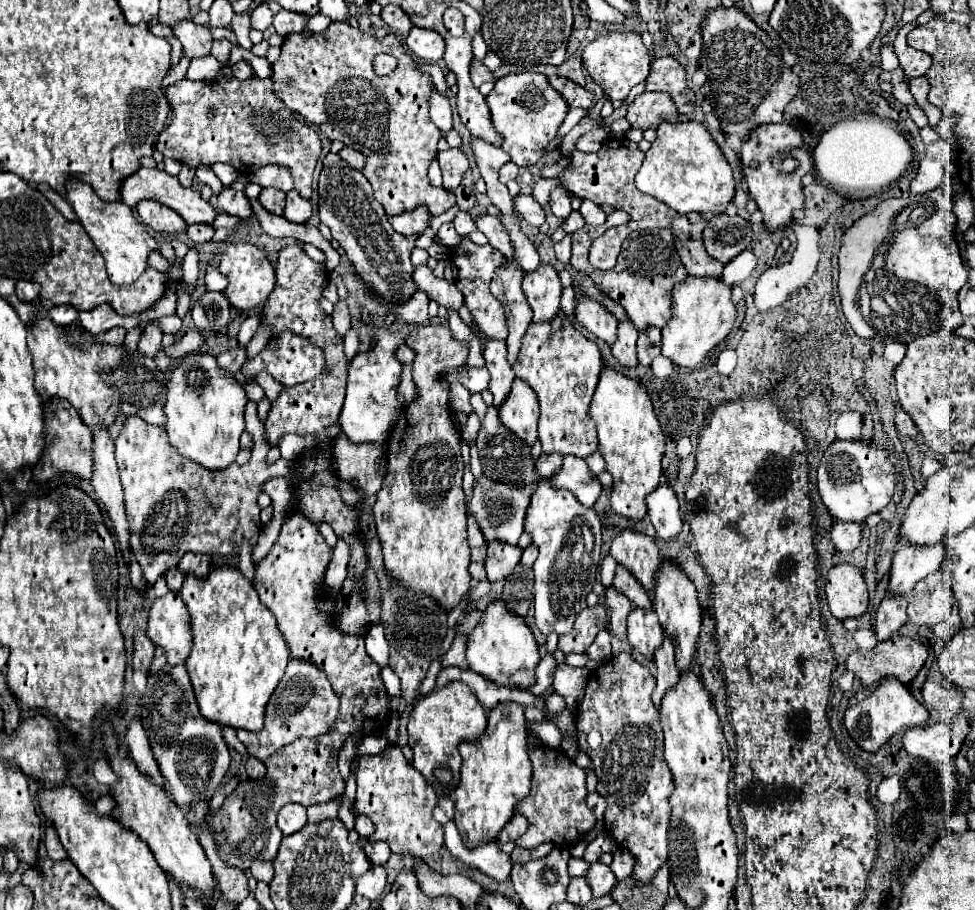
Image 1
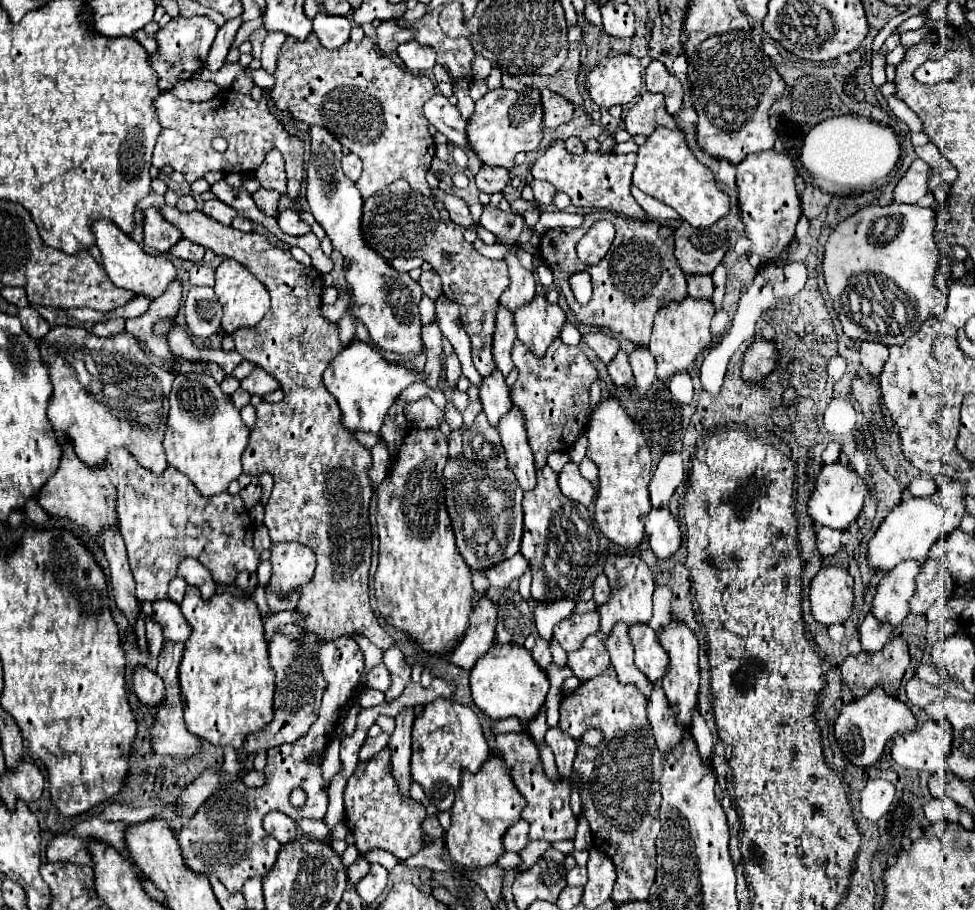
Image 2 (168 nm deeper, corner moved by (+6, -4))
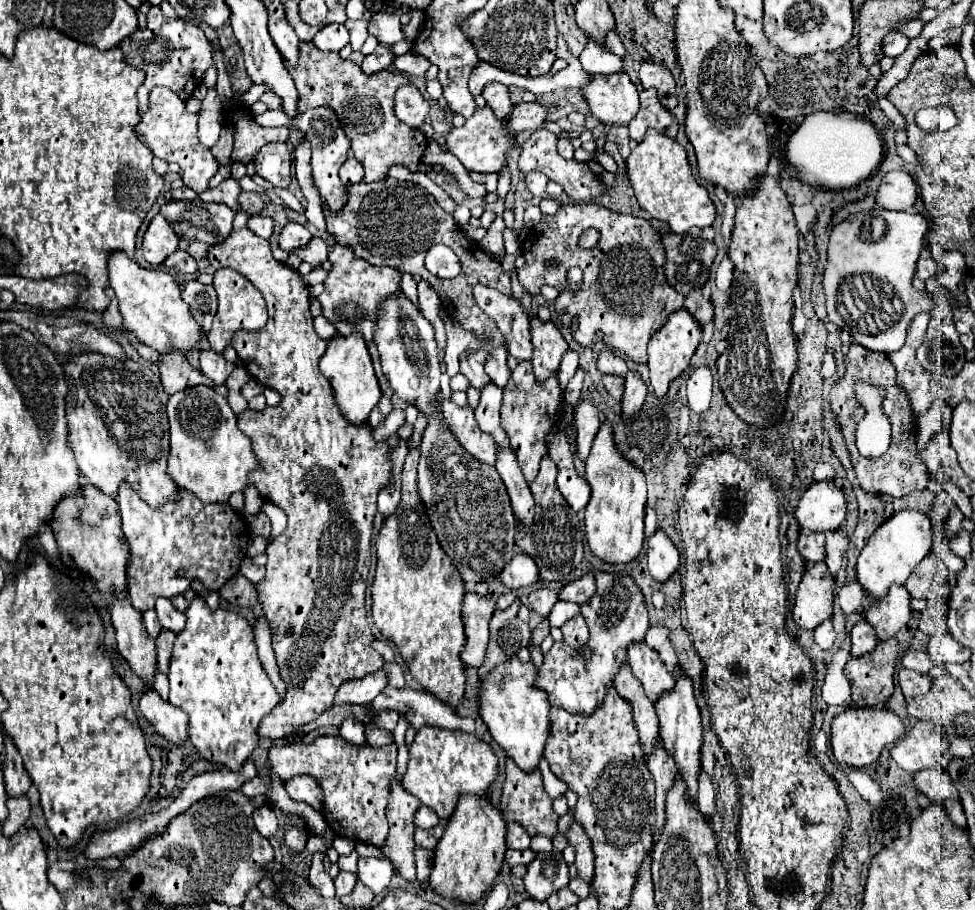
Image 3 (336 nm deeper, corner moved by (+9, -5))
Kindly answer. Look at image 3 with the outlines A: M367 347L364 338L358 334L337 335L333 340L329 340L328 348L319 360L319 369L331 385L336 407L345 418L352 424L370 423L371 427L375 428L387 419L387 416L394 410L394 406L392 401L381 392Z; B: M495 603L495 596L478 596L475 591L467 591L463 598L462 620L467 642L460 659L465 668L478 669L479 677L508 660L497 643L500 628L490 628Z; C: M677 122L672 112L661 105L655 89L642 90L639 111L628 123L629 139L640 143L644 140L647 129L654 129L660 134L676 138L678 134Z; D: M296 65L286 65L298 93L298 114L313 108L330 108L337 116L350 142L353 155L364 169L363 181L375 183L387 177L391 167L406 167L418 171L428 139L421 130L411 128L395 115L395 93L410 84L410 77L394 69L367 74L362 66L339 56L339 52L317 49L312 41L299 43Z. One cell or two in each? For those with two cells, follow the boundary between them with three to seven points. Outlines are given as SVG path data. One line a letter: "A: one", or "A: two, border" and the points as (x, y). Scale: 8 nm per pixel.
A: two, border (383, 395), (372, 408), (367, 419), (369, 422)
B: two, border (490, 628), (485, 654), (478, 669)
C: one
D: one

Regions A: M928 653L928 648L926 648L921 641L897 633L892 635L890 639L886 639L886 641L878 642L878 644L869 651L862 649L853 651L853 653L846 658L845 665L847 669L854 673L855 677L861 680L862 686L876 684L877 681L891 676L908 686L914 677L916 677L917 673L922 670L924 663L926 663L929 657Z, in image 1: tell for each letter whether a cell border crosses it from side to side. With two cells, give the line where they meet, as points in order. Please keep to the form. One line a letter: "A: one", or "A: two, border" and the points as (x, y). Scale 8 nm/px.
A: one

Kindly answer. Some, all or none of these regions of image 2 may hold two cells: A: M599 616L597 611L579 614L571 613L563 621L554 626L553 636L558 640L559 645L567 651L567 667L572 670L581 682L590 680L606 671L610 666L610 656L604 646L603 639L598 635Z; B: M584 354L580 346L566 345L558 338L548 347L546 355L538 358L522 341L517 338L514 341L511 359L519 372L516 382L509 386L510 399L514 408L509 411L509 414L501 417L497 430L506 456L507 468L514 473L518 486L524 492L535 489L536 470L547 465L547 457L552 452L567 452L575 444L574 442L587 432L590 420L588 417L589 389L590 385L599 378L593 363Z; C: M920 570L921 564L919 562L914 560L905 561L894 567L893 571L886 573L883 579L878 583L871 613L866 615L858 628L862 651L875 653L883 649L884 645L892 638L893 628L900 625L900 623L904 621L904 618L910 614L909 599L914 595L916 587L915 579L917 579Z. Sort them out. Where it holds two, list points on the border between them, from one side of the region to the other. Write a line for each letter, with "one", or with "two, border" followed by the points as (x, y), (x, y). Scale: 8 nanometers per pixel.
A: two, border (597, 634), (590, 634), (575, 650), (567, 652)
B: two, border (514, 407), (522, 415), (528, 446), (531, 450), (536, 469)
C: two, border (871, 611), (880, 621), (888, 623), (893, 627)

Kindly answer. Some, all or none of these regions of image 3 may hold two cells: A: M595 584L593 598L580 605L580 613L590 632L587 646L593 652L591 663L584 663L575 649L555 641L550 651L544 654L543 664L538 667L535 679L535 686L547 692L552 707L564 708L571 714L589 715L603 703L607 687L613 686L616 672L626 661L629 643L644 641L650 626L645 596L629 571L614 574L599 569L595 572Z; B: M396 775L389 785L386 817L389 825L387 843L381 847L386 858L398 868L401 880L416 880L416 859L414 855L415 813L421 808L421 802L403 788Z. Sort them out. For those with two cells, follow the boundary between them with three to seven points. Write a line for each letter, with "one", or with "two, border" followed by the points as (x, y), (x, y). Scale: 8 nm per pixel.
A: one
B: one

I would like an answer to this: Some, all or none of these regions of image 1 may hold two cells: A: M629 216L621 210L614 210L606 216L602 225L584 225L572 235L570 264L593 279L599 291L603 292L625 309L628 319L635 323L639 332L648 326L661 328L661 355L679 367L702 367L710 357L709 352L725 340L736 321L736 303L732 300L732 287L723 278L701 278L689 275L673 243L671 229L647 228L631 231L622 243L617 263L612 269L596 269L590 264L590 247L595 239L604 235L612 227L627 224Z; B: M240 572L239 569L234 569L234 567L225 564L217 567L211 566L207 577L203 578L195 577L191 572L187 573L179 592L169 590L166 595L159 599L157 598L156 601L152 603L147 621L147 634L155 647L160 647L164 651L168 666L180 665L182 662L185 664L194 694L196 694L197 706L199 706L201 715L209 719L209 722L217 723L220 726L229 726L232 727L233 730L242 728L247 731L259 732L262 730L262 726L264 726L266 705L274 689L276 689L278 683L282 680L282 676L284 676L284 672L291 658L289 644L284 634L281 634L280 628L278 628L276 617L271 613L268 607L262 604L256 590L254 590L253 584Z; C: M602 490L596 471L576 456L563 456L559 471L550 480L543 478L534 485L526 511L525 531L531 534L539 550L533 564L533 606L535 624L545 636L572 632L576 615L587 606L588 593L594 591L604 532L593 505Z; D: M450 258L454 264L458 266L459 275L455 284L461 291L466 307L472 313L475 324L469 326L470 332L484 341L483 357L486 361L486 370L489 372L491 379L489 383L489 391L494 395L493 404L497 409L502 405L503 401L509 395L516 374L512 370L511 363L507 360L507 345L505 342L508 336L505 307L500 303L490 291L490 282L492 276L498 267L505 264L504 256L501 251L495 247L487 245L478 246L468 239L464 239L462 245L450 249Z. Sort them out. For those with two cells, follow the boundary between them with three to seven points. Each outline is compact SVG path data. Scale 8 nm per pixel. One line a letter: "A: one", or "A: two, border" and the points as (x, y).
A: two, border (689, 276), (686, 276), (672, 288), (670, 317), (662, 328)
B: two, border (180, 592), (183, 604), (187, 608), (191, 634), (190, 650), (182, 661)
C: two, border (550, 480), (549, 483), (553, 487), (556, 489), (567, 489), (585, 506), (592, 508)
D: two, border (474, 324), (488, 337), (504, 340)

